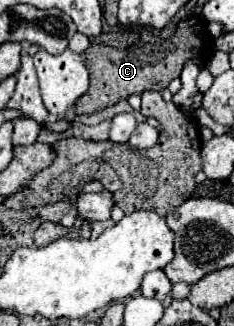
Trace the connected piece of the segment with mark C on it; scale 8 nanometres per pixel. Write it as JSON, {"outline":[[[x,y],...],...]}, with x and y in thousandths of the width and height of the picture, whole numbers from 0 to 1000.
{"outline":[[[816,49],[765,67],[756,92],[722,117],[688,117],[671,98],[603,98],[594,129],[534,153],[500,153],[440,135],[389,135],[363,160],[363,196],[389,221],[389,264],[380,282],[346,294],[338,313],[321,319],[321,344],[397,350],[474,319],[500,319],[509,307],[551,301],[560,288],[611,288],[620,276],[688,282],[697,270],[722,264],[739,239],[765,239],[774,209],[799,184],[868,160],[885,163],[880,147],[893,141],[876,110],[897,110],[880,71],[850,49]]]}

